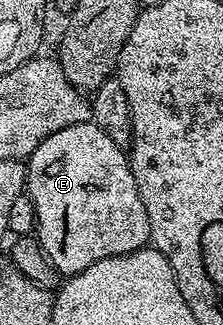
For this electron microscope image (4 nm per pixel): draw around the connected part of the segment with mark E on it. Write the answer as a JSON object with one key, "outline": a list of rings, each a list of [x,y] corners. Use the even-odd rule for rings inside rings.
{"outline":[[[88,121],[57,129],[57,133],[45,137],[45,141],[37,145],[26,164],[25,194],[35,206],[37,238],[60,276],[76,275],[81,269],[89,269],[93,261],[133,253],[148,246],[151,238],[149,213],[145,213],[145,205],[141,205],[141,193],[137,193],[137,181],[131,172],[128,152],[101,133],[96,123]]]}

